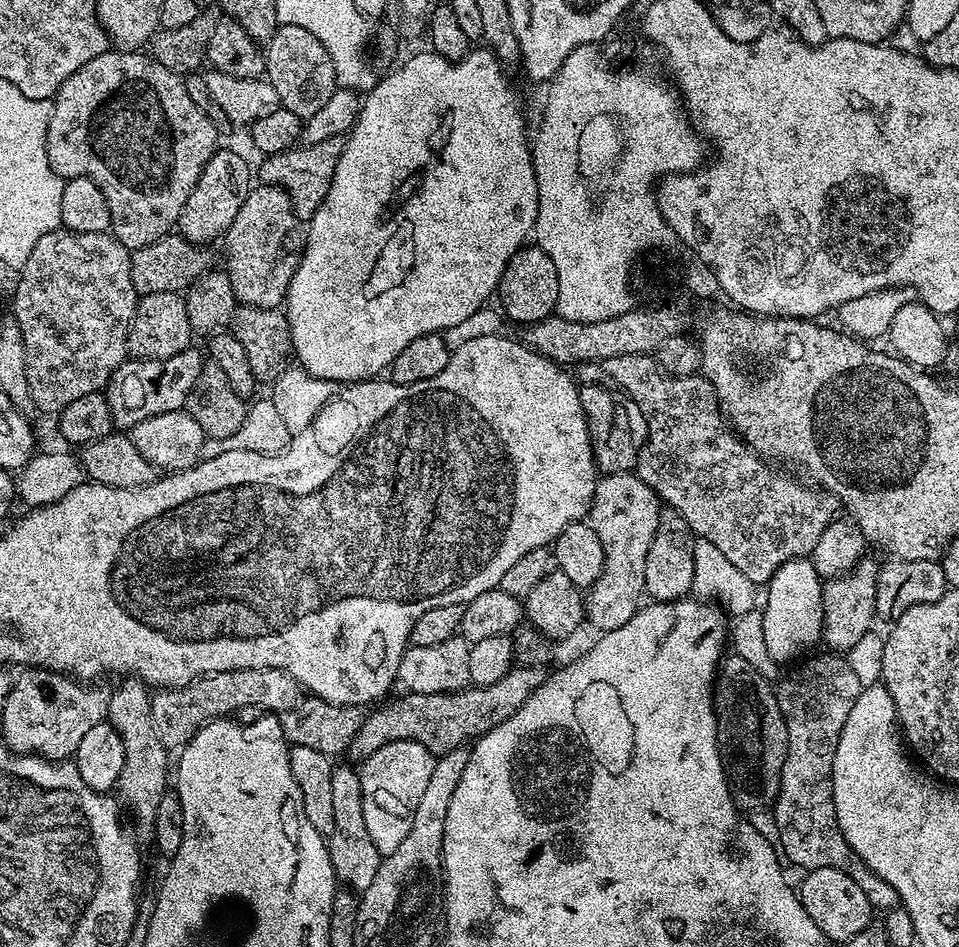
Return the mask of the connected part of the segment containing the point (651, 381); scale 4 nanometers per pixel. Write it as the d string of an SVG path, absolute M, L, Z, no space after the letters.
M622 354L618 358L591 360L579 365L578 372L580 384L604 384L613 380L636 403L637 410L644 415L647 436L646 448L641 447L637 453L635 475L646 481L671 511L686 518L697 537L718 546L727 561L732 562L755 586L767 585L786 562L811 557L814 546L818 546L818 538L822 538L828 524L837 519L842 508L837 496L783 476L780 473L783 471L761 460L732 431L720 410L714 390L703 375L668 375L648 354Z

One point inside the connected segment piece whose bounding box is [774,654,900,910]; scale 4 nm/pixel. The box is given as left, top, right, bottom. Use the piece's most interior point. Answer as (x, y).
(814, 701)

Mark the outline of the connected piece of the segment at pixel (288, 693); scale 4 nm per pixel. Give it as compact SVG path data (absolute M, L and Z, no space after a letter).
M242 668L212 672L182 688L162 688L153 695L152 717L154 734L162 746L169 750L179 750L191 742L196 731L208 721L224 718L235 713L242 706L258 706L272 714L279 714L287 708L296 707L301 699L302 689L296 679L281 668Z

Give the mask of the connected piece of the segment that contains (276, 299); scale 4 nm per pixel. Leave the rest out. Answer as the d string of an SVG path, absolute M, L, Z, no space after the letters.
M257 183L246 194L246 202L238 210L234 222L230 222L227 232L222 237L224 244L224 264L230 286L237 301L250 308L280 308L289 299L294 270L301 267L304 255L305 225L292 205L292 199L273 184Z

